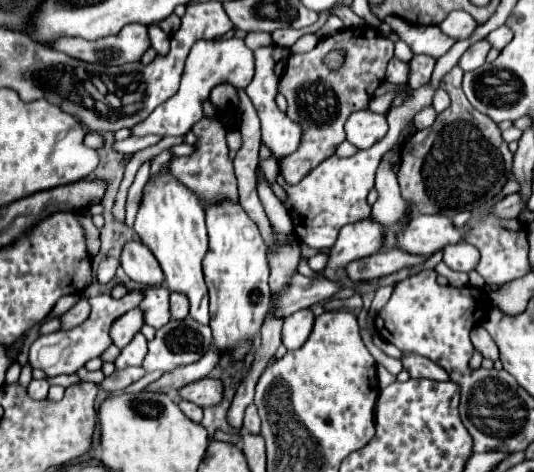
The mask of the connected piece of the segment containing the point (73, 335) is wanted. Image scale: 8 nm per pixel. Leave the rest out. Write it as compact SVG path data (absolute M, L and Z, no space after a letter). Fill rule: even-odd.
M131 290L121 300L115 300L109 294L99 294L95 298L89 298L91 316L81 326L77 326L73 330L67 330L67 332L59 330L59 332L47 334L47 336L39 336L31 344L31 352L29 352L31 368L43 370L47 376L59 376L59 374L73 374L73 372L77 372L85 362L89 362L91 358L97 358L103 350L107 350L111 346L109 326L113 324L113 320L117 320L125 312L133 310L141 302L141 298L143 298L141 290Z

